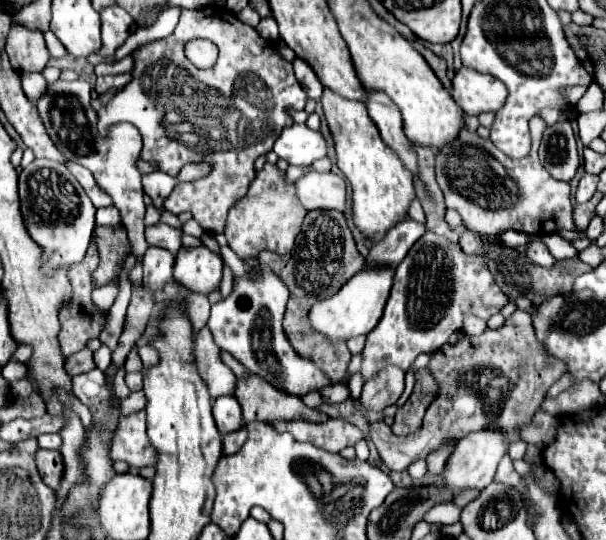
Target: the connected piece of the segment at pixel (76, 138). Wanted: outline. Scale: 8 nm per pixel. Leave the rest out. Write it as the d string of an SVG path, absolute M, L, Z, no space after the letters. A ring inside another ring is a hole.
M57 79L47 87L47 91L37 99L39 117L47 129L47 135L57 145L57 149L65 155L67 161L79 163L87 167L93 177L99 181L99 187L107 191L113 199L113 205L121 211L123 225L129 233L129 243L135 255L143 255L147 251L147 243L143 237L143 187L141 187L141 171L137 169L137 161L141 159L141 135L137 127L131 123L117 123L107 129L107 135L97 133L97 113L91 107L91 85L87 81L61 81Z

